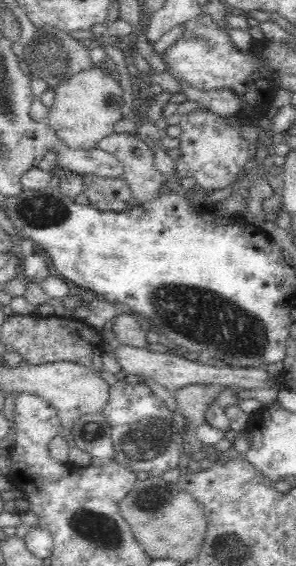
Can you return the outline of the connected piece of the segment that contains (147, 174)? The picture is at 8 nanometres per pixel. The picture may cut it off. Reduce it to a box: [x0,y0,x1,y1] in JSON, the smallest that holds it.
[97,132,163,206]

